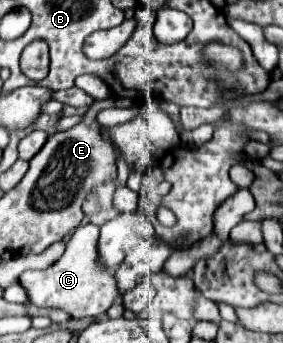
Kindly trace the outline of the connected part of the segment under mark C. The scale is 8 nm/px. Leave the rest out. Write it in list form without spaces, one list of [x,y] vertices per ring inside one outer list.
[[[80,225],[66,241],[66,251],[54,265],[42,271],[22,273],[20,285],[26,289],[30,303],[36,307],[60,307],[74,317],[102,317],[110,309],[110,305],[118,299],[118,289],[114,275],[96,265],[98,233],[100,227],[96,225]]]

